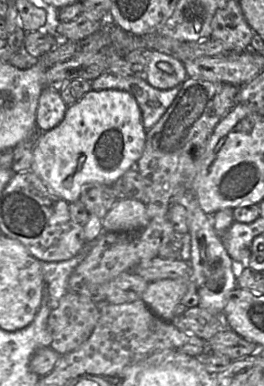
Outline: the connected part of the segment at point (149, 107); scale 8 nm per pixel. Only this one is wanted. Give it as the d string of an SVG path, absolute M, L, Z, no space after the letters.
M104 72L91 81L91 90L117 89L132 94L140 107L142 124L146 130L151 129L164 115L180 88L181 85L168 90L157 89L135 74L122 77Z

